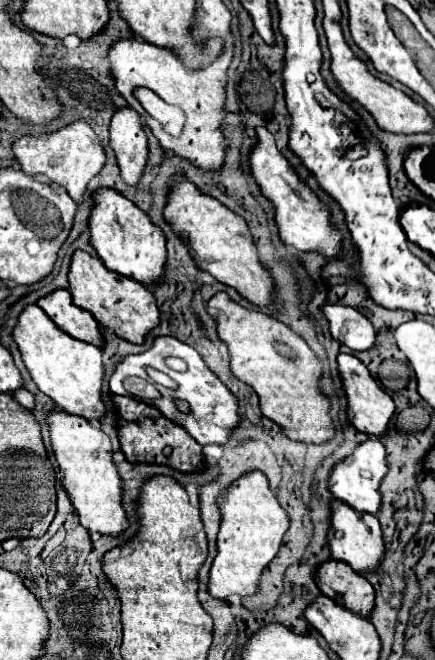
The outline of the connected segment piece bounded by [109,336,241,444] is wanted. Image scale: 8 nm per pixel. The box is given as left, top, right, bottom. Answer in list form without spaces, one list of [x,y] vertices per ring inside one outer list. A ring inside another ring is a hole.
[[[157,336],[153,340],[153,346],[151,350],[143,352],[143,354],[133,354],[133,356],[125,356],[121,362],[115,364],[115,372],[111,376],[111,382],[109,382],[109,390],[113,394],[125,394],[123,392],[123,378],[127,376],[137,376],[139,372],[143,372],[143,366],[153,366],[161,372],[165,372],[171,380],[177,382],[177,388],[165,388],[161,384],[153,384],[159,392],[161,392],[161,398],[155,398],[155,400],[149,400],[149,404],[157,406],[161,410],[161,414],[169,420],[173,420],[175,424],[183,426],[191,438],[195,438],[199,444],[223,444],[227,438],[229,438],[229,430],[233,426],[239,424],[239,410],[237,410],[237,400],[233,398],[233,394],[217,380],[217,376],[205,366],[205,362],[201,360],[199,352],[195,348],[191,348],[189,344],[185,342],[179,342],[177,338],[173,336]],[[167,356],[177,356],[177,358],[183,358],[187,362],[187,370],[185,372],[175,372],[171,368],[167,368],[163,364],[163,358]],[[173,398],[179,398],[179,400],[185,400],[189,404],[189,412],[181,412],[177,410],[177,406],[173,404]]]

